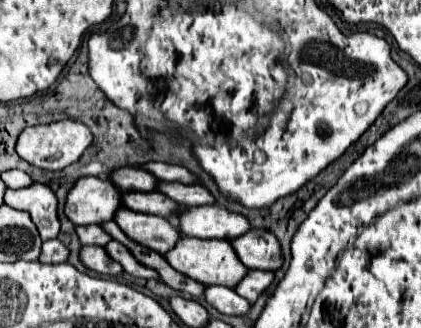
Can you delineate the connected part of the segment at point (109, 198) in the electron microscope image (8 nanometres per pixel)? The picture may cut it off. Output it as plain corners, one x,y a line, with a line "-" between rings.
85,177
79,179
67,195
65,215
75,225
93,225
111,221
121,203
123,191
111,179

